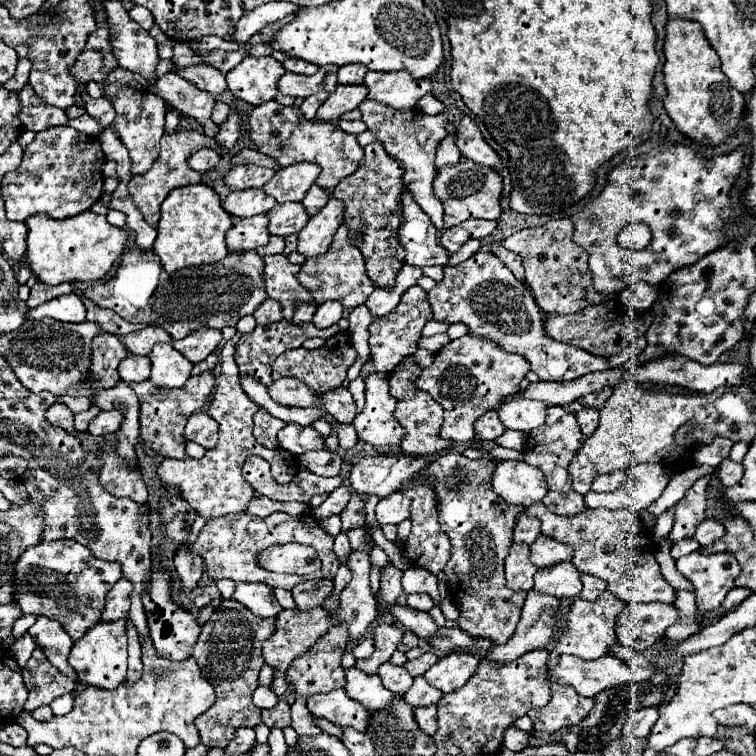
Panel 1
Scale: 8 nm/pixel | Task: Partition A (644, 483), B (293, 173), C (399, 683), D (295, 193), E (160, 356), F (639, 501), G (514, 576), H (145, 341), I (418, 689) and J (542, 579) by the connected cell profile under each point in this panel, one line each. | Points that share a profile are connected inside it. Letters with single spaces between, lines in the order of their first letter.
A F
B D
C
E
G
H
I
J

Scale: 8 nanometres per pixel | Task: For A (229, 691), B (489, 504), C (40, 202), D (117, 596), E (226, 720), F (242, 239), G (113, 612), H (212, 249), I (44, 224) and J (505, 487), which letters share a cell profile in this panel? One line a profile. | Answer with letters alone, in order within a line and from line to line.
A E
B
C
D G
F
H
I
J

